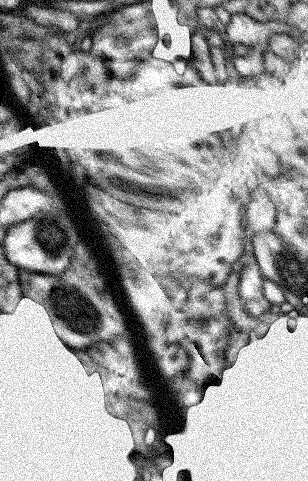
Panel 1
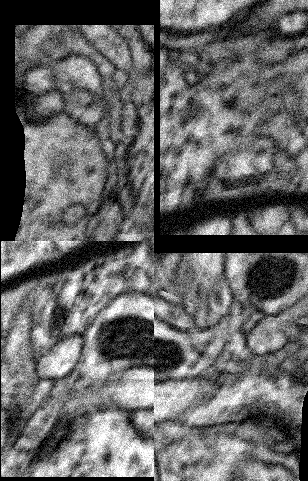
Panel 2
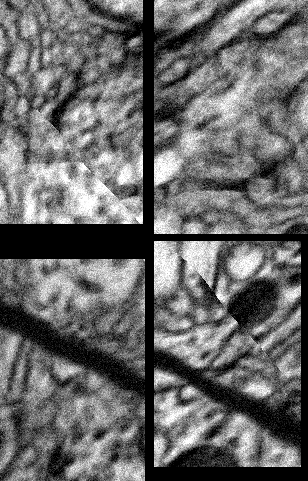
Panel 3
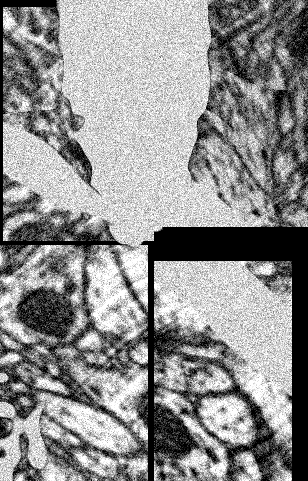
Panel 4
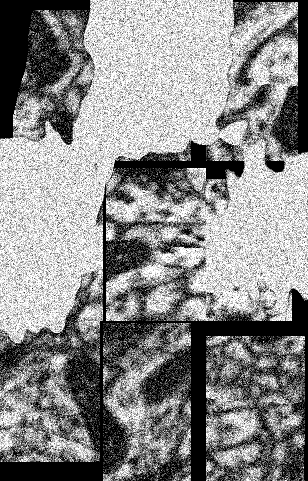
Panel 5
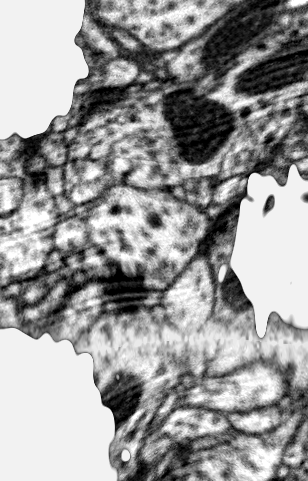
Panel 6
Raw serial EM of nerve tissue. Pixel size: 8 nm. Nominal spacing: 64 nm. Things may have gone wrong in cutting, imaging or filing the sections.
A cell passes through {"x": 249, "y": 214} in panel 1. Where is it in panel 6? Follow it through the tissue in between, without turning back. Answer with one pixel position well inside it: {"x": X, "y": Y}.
{"x": 70, "y": 232}

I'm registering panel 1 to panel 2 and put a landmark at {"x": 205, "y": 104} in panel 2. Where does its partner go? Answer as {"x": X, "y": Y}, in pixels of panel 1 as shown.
{"x": 72, "y": 73}

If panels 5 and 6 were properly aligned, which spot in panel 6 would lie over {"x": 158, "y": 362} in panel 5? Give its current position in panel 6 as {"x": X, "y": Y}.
{"x": 269, "y": 57}

